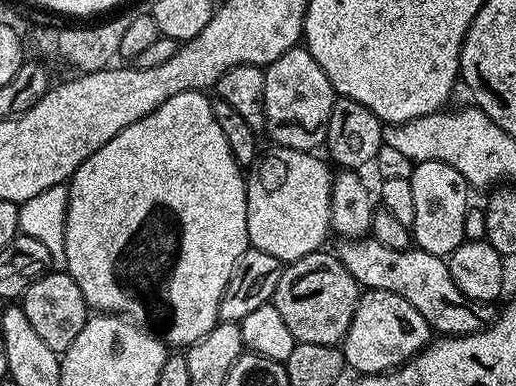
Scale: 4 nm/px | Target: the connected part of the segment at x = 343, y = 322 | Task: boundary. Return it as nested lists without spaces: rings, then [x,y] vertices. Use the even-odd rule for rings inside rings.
[[[325,249],[317,250],[308,256],[300,256],[300,260],[283,265],[282,275],[279,283],[276,284],[272,304],[276,312],[280,312],[284,324],[288,324],[288,329],[292,332],[295,342],[338,346],[346,337],[348,328],[352,324],[352,316],[356,312],[360,293],[358,281],[354,279],[352,272],[348,272],[348,268],[344,268],[337,253],[326,253]]]

